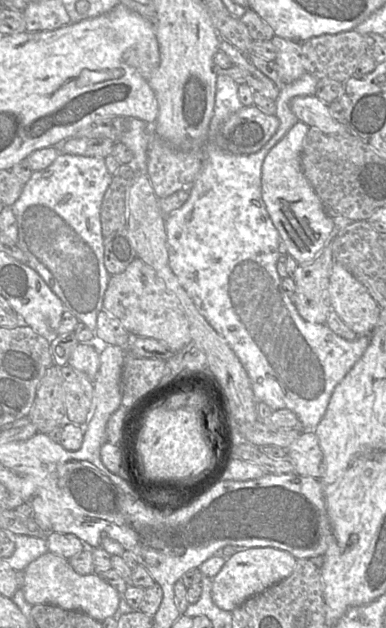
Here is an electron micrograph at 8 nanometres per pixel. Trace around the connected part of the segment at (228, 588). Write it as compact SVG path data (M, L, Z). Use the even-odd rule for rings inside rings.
M250 548L236 552L212 578L212 601L220 609L232 612L249 598L288 578L294 570L296 561L290 553L275 548Z

